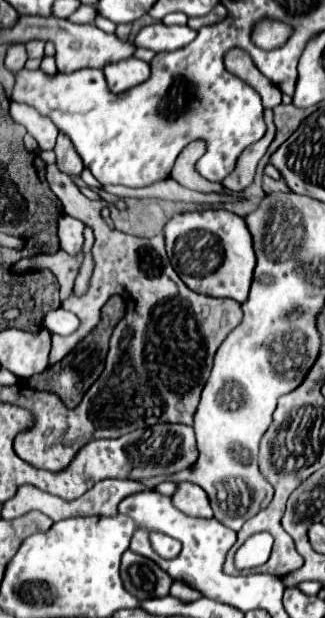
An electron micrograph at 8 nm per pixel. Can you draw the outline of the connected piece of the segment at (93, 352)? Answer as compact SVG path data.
M114 295L106 301L106 305L102 307L102 321L100 325L96 327L96 331L92 335L88 335L72 353L68 353L60 363L56 363L54 367L48 367L46 371L42 371L40 375L34 375L32 379L26 379L28 387L32 389L38 389L38 391L52 391L56 393L62 403L68 407L68 409L74 409L78 407L80 399L84 397L84 393L88 391L88 387L92 387L92 383L100 377L100 373L104 371L104 361L106 361L106 353L108 353L108 343L110 343L110 337L112 337L112 331L116 327L116 323L124 317L124 311L126 311L126 305L124 305L124 299Z

